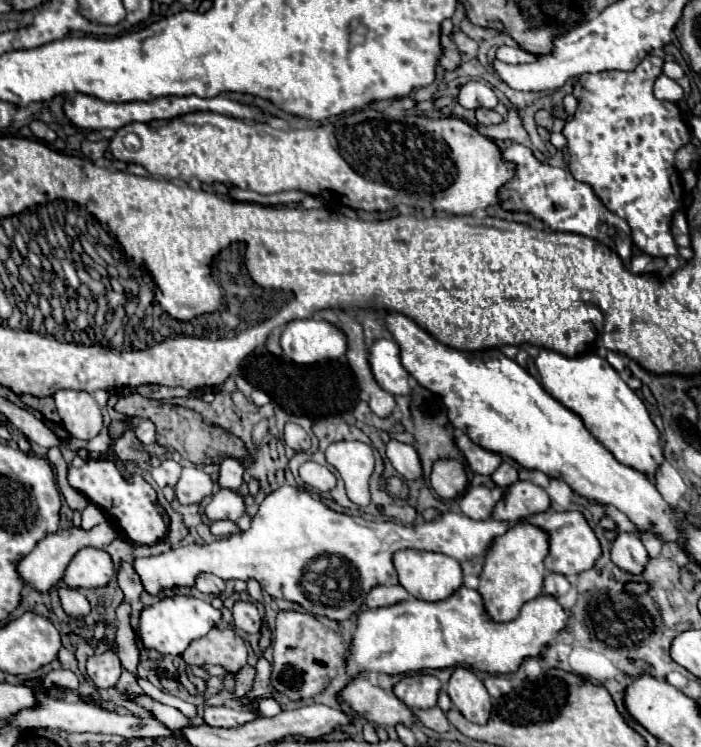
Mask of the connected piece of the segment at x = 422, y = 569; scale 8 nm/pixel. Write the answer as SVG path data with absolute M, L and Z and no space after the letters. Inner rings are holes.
M399 550L393 554L393 564L399 574L399 584L415 598L425 602L439 602L449 598L461 584L463 572L455 558L435 552L419 552L419 550Z

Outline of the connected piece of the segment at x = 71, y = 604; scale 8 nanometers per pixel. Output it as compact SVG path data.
M59 588L59 598L63 604L63 610L73 620L83 620L89 614L89 602L85 596L81 596L77 590L71 588Z

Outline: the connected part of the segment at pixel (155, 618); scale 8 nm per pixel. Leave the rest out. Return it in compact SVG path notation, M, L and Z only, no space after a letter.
M175 596L175 598L163 598L155 606L149 606L141 612L141 628L139 628L139 640L145 648L153 648L161 654L183 654L183 650L189 646L191 640L205 636L211 628L219 626L223 622L223 616L219 610L215 610L211 604L187 598L187 596Z

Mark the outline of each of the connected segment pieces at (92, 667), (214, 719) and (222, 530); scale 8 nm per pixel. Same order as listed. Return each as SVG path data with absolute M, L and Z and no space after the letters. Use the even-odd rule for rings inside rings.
M115 652L91 656L87 660L87 674L97 688L113 688L121 676L121 662Z
M205 706L205 714L203 714L205 724L209 726L221 726L221 728L233 728L233 726L241 726L245 722L255 720L255 714L251 710L247 712L237 712L225 706Z
M217 520L211 524L211 532L215 536L229 536L229 534L235 534L239 532L239 526L237 522L229 522L229 520Z

